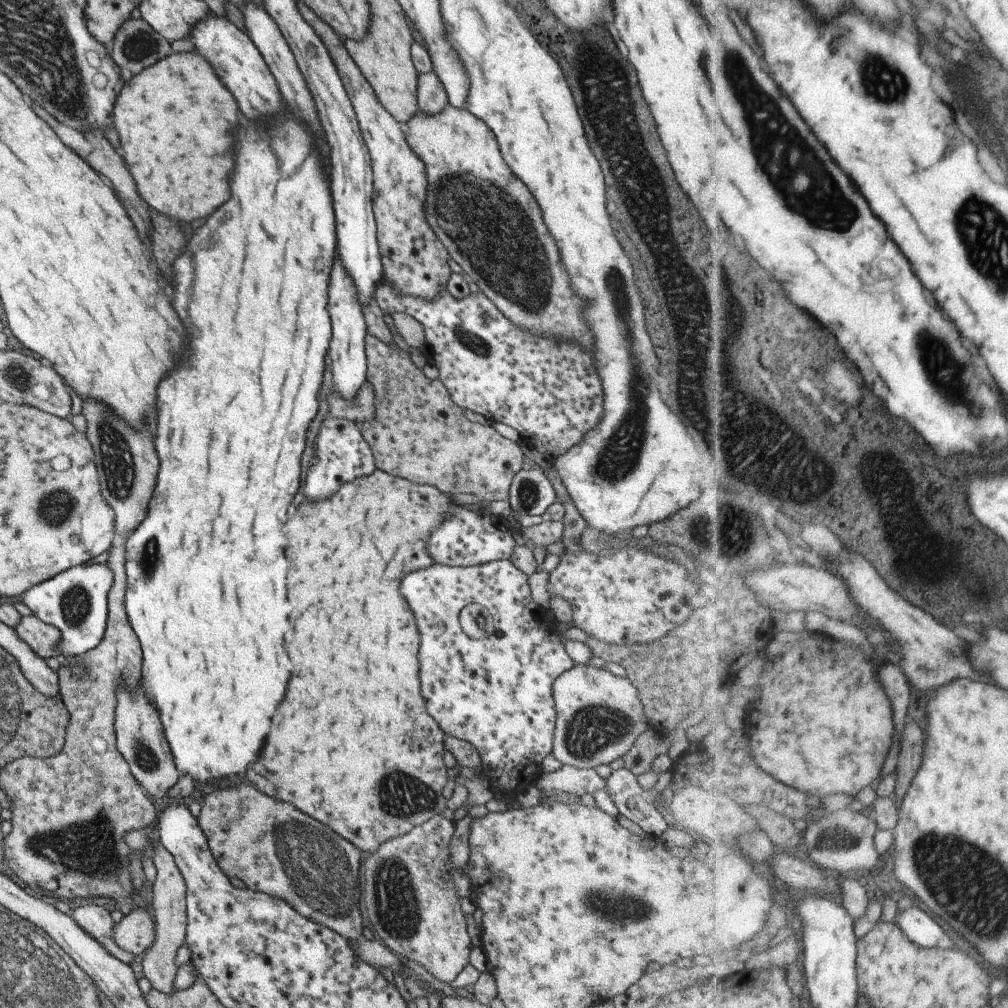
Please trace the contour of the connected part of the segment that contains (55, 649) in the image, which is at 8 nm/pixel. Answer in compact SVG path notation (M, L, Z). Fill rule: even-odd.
M34 615L21 617L20 624L15 628L20 638L43 659L62 657L59 649L62 633L59 628L47 625Z

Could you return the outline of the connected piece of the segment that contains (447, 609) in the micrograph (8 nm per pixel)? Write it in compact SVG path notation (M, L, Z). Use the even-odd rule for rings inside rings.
M500 559L497 561L492 561L483 565L470 565L465 567L451 567L450 565L441 565L438 563L434 563L432 568L428 568L428 570L422 570L422 572L414 572L414 574L410 574L410 576L406 576L404 580L402 580L402 586L400 586L400 590L402 590L402 594L404 596L408 596L408 604L410 604L410 608L412 608L412 612L414 612L414 616L416 616L416 622L418 622L418 630L420 630L420 634L422 634L422 644L420 644L420 654L418 654L418 658L420 658L420 680L422 680L422 696L424 696L424 700L426 700L426 704L428 704L428 712L436 718L436 722L440 724L440 728L445 732L446 735L450 735L451 737L456 737L458 739L462 739L463 741L468 741L474 745L474 748L479 752L481 756L483 766L480 769L475 769L479 771L479 774L476 776L482 776L486 779L490 780L490 784L492 788L498 788L498 790L504 790L506 792L515 795L519 792L526 791L530 786L536 784L537 777L540 773L542 773L541 766L542 760L548 756L551 752L553 752L553 740L555 735L555 720L557 717L557 712L555 709L555 702L552 692L552 683L556 680L557 676L560 676L563 672L566 672L568 669L571 669L576 663L570 658L570 655L566 652L564 643L560 638L560 634L558 634L558 627L556 621L552 620L548 616L548 610L540 605L534 603L532 596L530 594L530 586L528 585L528 576L524 574L512 561L511 559ZM466 606L480 606L478 610L483 611L483 616L486 622L490 622L492 624L492 632L484 632L482 634L483 637L478 635L478 638L471 638L462 630L462 622L460 622L460 612L466 608Z

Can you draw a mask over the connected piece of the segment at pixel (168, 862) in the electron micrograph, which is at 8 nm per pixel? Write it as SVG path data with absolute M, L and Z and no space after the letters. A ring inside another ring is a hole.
M153 842L151 847L154 850L151 859L157 870L157 878L152 885L153 899L150 906L154 908L157 937L154 944L146 951L142 960L142 970L154 989L165 995L172 995L174 993L174 977L179 968L176 965L176 952L184 944L187 933L187 906L185 899L187 886L170 852L159 842Z

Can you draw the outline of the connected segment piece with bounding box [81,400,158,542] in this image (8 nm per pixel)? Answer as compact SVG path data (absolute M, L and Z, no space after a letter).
M84 401L81 414L87 420L88 440L92 445L102 492L115 514L117 538L122 542L134 532L148 512L148 502L152 498L156 476L158 476L158 456L154 442L150 438L150 428L134 432L124 420L120 420L105 404Z

